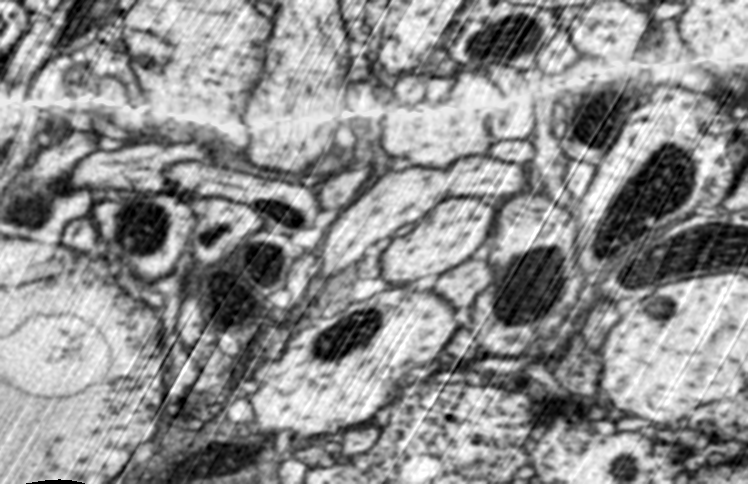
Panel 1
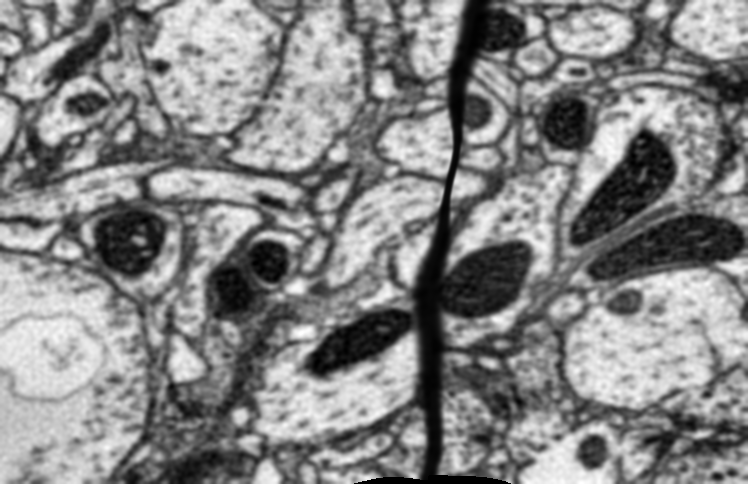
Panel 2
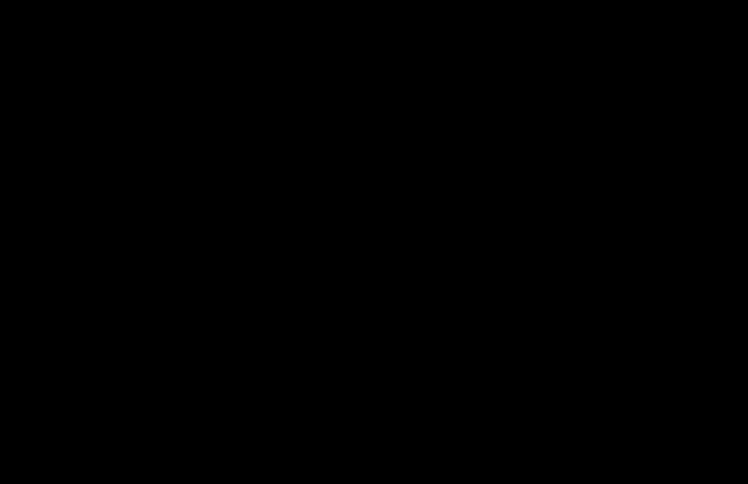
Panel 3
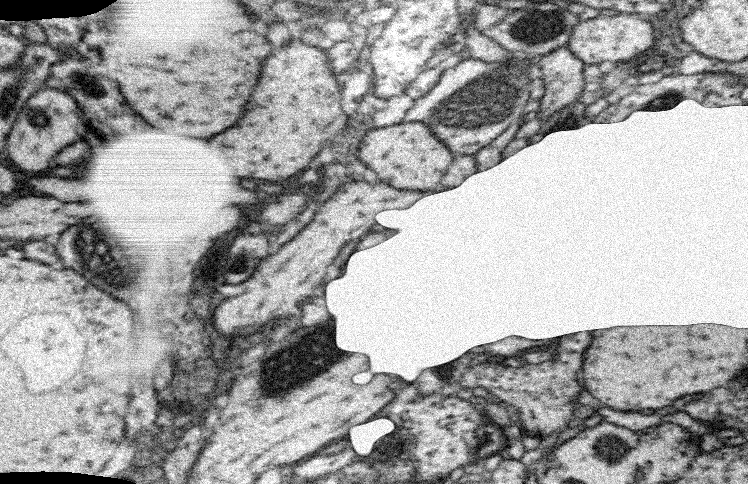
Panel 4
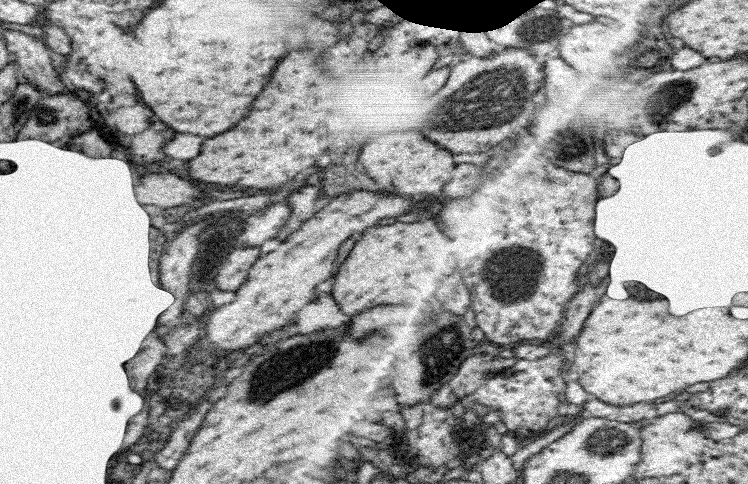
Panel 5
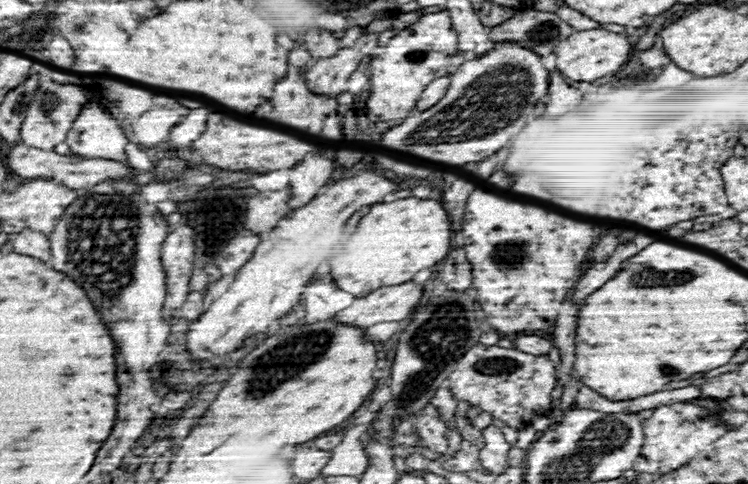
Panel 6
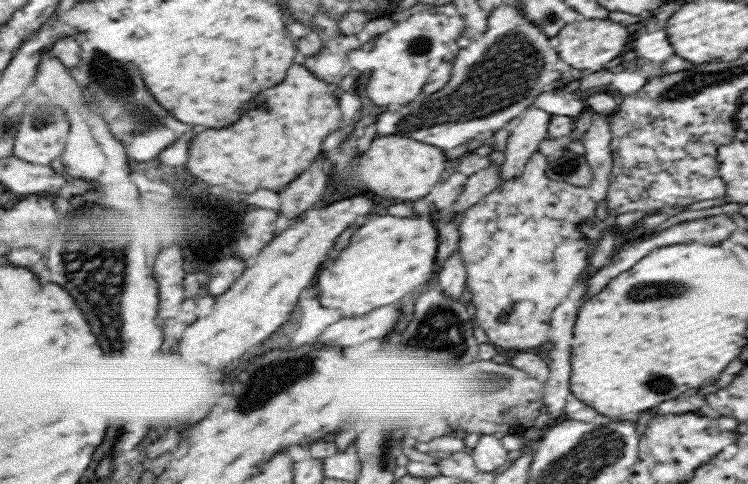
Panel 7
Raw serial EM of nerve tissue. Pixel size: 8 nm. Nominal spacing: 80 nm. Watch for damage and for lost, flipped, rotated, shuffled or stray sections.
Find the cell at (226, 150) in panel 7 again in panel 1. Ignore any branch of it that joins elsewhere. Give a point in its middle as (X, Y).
(309, 58)

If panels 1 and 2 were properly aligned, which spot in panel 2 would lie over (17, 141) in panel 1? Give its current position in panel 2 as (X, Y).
(7, 161)

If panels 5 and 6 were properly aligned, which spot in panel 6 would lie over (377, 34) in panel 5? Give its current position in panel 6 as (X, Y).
(376, 44)

